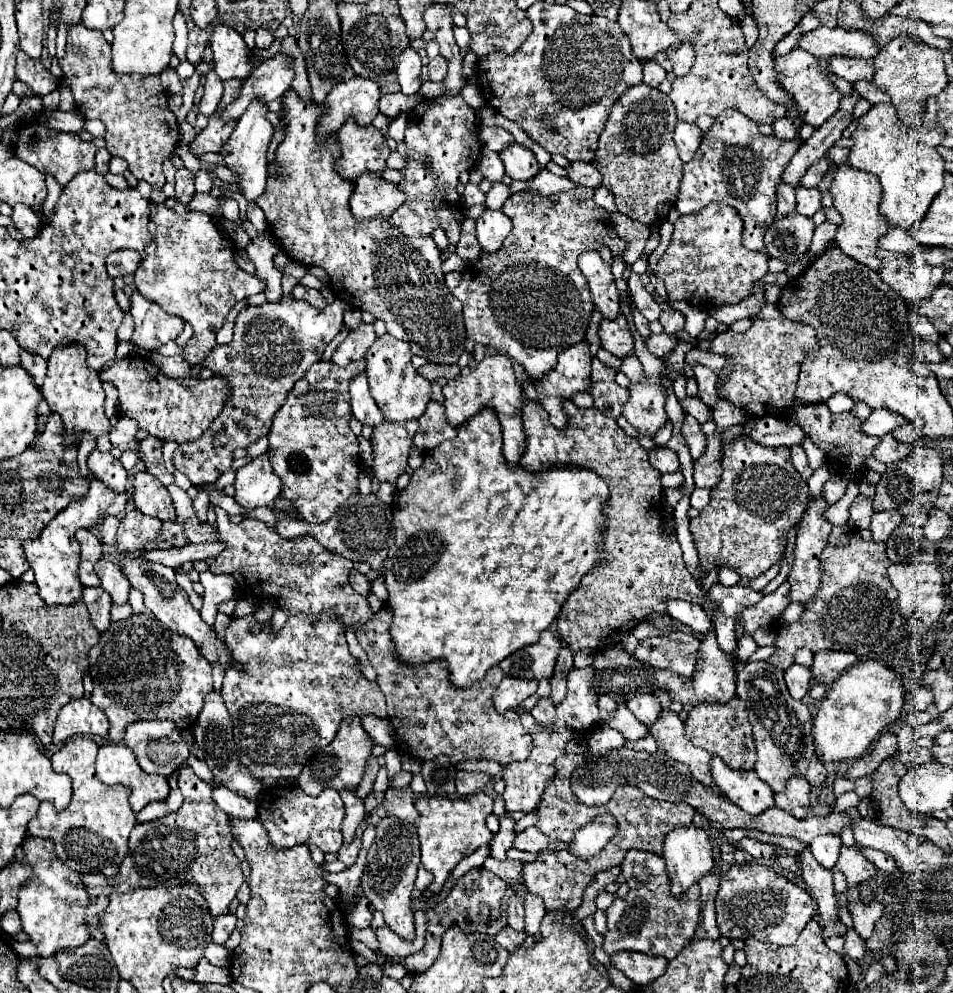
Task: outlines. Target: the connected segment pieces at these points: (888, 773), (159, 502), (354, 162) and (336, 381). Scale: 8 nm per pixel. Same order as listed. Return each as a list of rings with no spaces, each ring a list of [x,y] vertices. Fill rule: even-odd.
[[[891,758],[881,762],[881,766],[873,772],[873,802],[879,808],[879,822],[885,826],[893,826],[899,830],[907,830],[907,822],[913,818],[909,810],[897,796],[897,782],[907,772],[903,764],[893,762]]]
[[[139,472],[133,478],[133,506],[145,514],[159,518],[161,522],[175,522],[175,506],[167,488],[149,472]]]
[[[351,118],[337,132],[337,142],[341,156],[335,160],[335,172],[341,174],[341,178],[353,182],[365,172],[381,174],[385,170],[389,146],[377,128],[359,126]]]
[[[365,360],[351,362],[345,368],[333,362],[315,362],[293,386],[273,418],[269,432],[271,466],[283,482],[281,496],[295,504],[295,510],[305,522],[327,522],[359,490],[357,476],[361,472],[361,458],[357,436],[349,428],[349,382],[366,366]]]

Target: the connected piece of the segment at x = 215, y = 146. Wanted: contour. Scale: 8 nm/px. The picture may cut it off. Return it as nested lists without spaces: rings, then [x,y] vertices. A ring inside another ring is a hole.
[[[219,110],[209,116],[209,124],[205,130],[201,130],[201,134],[195,138],[195,142],[191,142],[191,154],[199,156],[205,152],[219,152],[221,146],[229,140],[231,132],[235,128],[235,122],[223,122],[219,118]]]

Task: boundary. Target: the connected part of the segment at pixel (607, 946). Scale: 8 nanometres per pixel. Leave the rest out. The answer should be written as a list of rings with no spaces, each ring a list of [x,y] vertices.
[[[629,850],[621,870],[629,884],[629,894],[627,898],[617,898],[605,910],[607,932],[603,934],[603,950],[609,956],[629,950],[673,960],[693,938],[699,922],[699,886],[695,884],[681,898],[673,898],[663,858],[641,850]]]

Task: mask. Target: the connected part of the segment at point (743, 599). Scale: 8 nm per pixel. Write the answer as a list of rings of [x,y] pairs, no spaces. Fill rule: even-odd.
[[[715,584],[709,590],[709,600],[711,600],[711,612],[713,612],[713,628],[717,634],[719,648],[729,654],[735,662],[737,672],[741,670],[743,662],[737,656],[737,638],[735,638],[735,624],[737,616],[749,608],[755,606],[763,598],[761,592],[753,592],[747,586],[721,586]]]

